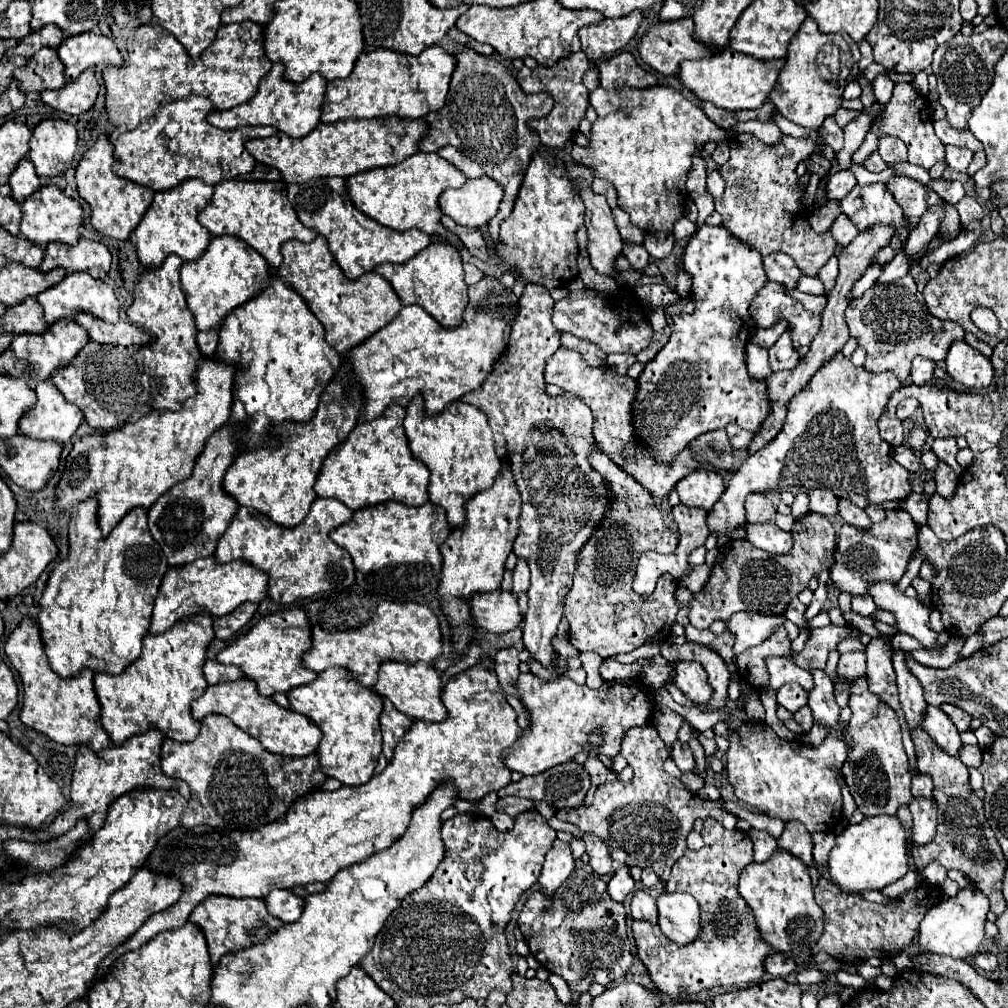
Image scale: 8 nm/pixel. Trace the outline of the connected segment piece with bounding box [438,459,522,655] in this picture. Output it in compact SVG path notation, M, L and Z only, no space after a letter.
M508 459L502 461L502 469L488 491L480 491L466 503L466 521L462 527L452 529L450 537L440 545L440 553L444 557L442 565L442 581L438 587L442 611L450 619L454 627L454 647L460 655L470 643L474 627L470 625L468 613L468 597L478 591L496 591L500 587L500 579L504 575L504 563L512 553L514 539L518 537L518 517L522 509L520 491L512 477L512 469Z

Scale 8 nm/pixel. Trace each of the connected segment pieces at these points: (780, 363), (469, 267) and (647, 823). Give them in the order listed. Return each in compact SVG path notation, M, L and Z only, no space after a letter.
M786 331L770 349L770 365L774 371L780 371L780 369L792 369L796 361L800 361L800 357L796 355L796 349L792 347L792 339Z
M464 263L464 271L466 271L466 285L476 285L484 277L484 273L472 263Z
M652 725L628 731L622 741L622 755L634 769L630 783L604 783L596 789L594 803L590 807L580 805L574 809L560 809L556 813L562 821L574 823L580 831L598 835L610 847L610 855L618 865L652 867L666 883L672 865L686 851L686 835L692 831L694 819L718 817L726 829L736 829L738 817L722 807L722 799L700 799L696 793L690 793L680 779L662 769L668 751Z

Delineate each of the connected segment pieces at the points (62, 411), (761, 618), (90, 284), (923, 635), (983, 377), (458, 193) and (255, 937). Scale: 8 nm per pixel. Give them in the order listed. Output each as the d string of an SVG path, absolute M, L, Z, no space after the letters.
M48 379L36 387L36 405L20 419L20 433L30 439L50 439L66 443L80 427L84 415L80 407L66 401Z
M740 611L732 615L732 619L728 621L728 629L736 633L734 653L740 655L748 647L764 643L764 639L768 639L774 633L774 629L784 625L786 620L784 615L760 615L752 611Z
M68 273L60 283L56 283L50 289L46 289L36 299L44 307L44 319L46 319L48 325L50 323L56 323L60 319L74 319L74 315L80 313L80 311L92 313L98 319L108 321L108 323L118 323L120 305L118 305L118 299L116 299L114 289L110 285L106 285L104 281L92 279L88 273Z
M872 583L868 587L868 594L874 599L878 609L896 615L896 627L902 633L916 637L926 649L942 649L942 645L936 643L938 633L932 631L928 619L932 607L926 607L918 599L898 593L892 583Z
M964 341L952 343L946 357L946 371L954 381L962 383L966 389L984 391L990 389L994 379L994 369L990 359L986 359L980 351L972 349Z
M490 177L468 179L460 189L448 189L440 195L440 209L464 227L484 227L498 213L504 189Z
M210 895L208 899L204 899L204 903L200 903L192 911L190 921L204 929L212 965L216 965L220 961L220 957L226 953L242 951L246 947L262 943L276 929L280 929L284 925L282 919L268 913L264 899L236 899L236 897L222 897L222 895Z

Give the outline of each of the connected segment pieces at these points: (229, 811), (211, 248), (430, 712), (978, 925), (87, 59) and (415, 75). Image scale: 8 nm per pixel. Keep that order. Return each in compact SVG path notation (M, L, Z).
M208 715L202 719L200 735L190 743L178 743L172 739L164 739L162 743L162 771L172 779L182 779L192 789L192 799L182 815L184 827L194 825L210 825L210 827L224 827L224 829L248 829L248 821L258 821L260 825L280 821L290 811L292 803L302 795L308 795L316 787L326 781L326 775L320 767L318 755L306 757L286 757L274 755L266 751L256 737L244 733L224 715Z
M218 235L210 239L204 255L196 261L186 261L180 269L182 291L186 295L188 309L196 319L196 327L200 331L208 331L210 327L218 327L222 319L234 307L254 297L268 285L268 263L254 251L246 241L234 235Z
M384 661L378 671L378 681L374 685L374 691L378 691L382 697L390 699L398 711L412 719L422 719L428 723L440 723L448 717L448 711L440 699L442 693L442 681L440 675L434 671L428 663L398 663L398 661Z
M968 885L958 891L956 897L940 901L934 905L920 923L918 935L918 953L916 955L948 955L954 959L970 959L978 953L978 947L984 939L984 921L990 905L986 895L976 891L976 887Z
M80 33L66 37L58 47L58 57L64 63L64 75L68 81L74 81L80 71L96 65L114 65L124 63L116 43L110 37L98 33Z
M434 45L420 55L396 53L384 47L366 47L350 77L328 82L322 121L334 123L338 119L380 119L380 117L406 117L418 119L440 107L448 93L452 69L456 59L446 49Z

